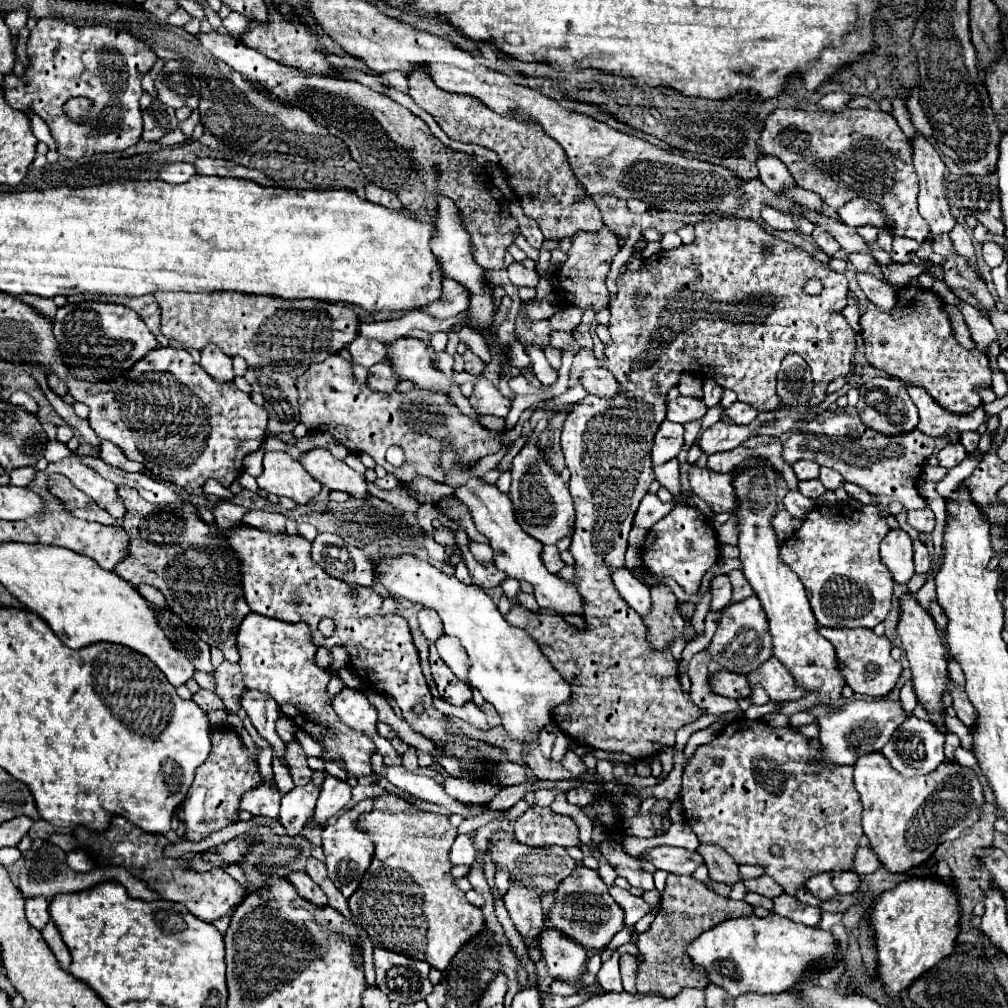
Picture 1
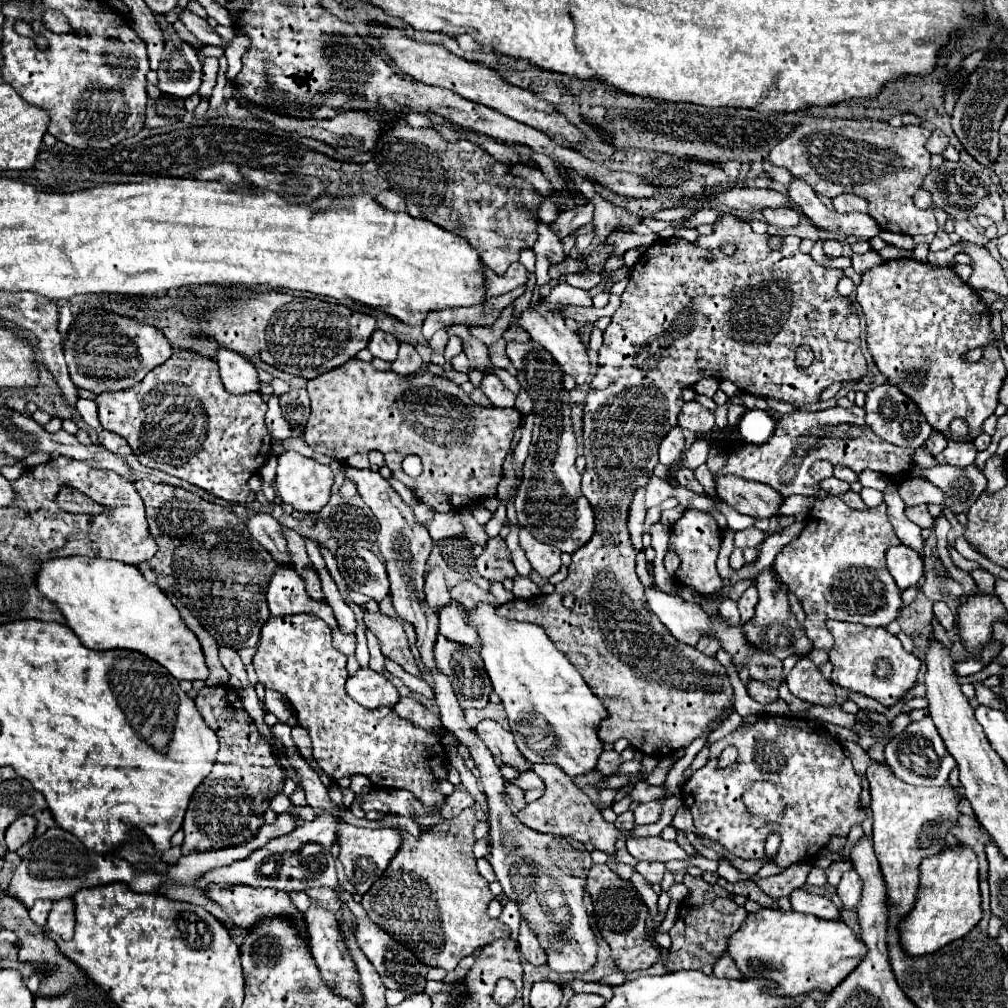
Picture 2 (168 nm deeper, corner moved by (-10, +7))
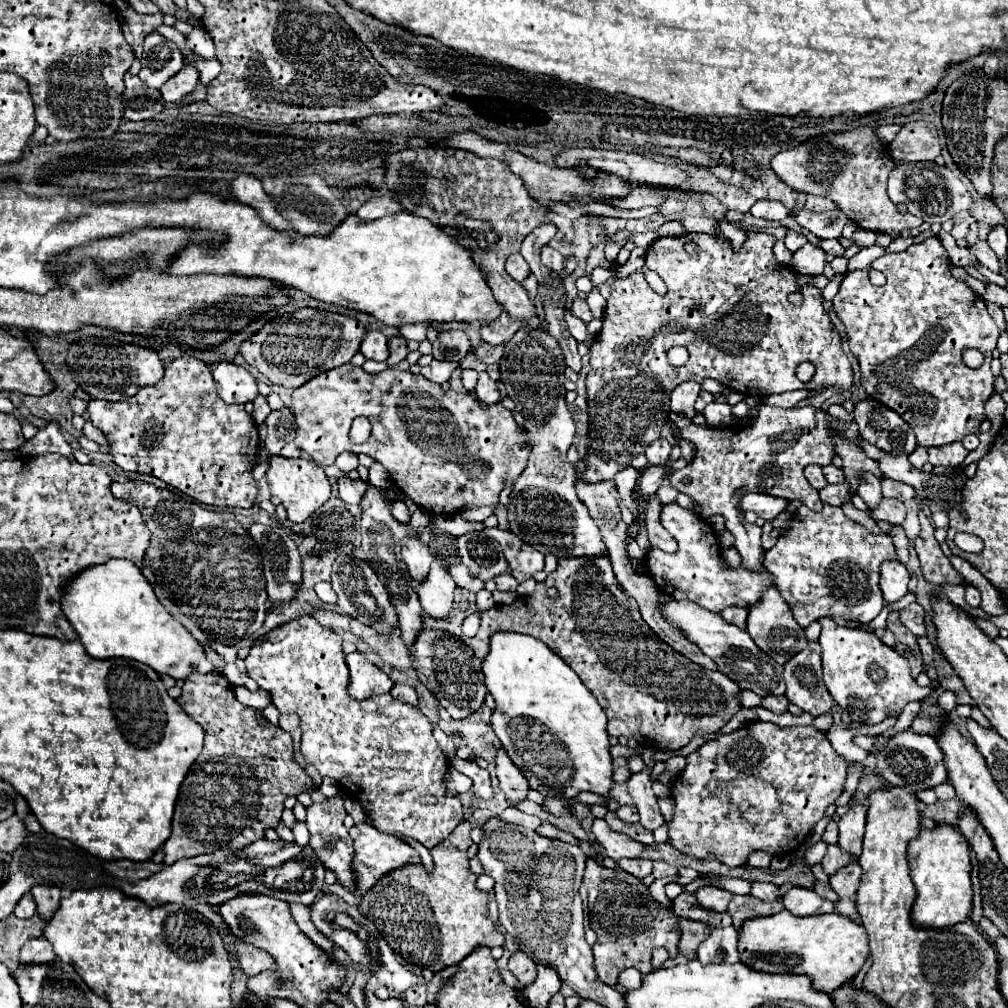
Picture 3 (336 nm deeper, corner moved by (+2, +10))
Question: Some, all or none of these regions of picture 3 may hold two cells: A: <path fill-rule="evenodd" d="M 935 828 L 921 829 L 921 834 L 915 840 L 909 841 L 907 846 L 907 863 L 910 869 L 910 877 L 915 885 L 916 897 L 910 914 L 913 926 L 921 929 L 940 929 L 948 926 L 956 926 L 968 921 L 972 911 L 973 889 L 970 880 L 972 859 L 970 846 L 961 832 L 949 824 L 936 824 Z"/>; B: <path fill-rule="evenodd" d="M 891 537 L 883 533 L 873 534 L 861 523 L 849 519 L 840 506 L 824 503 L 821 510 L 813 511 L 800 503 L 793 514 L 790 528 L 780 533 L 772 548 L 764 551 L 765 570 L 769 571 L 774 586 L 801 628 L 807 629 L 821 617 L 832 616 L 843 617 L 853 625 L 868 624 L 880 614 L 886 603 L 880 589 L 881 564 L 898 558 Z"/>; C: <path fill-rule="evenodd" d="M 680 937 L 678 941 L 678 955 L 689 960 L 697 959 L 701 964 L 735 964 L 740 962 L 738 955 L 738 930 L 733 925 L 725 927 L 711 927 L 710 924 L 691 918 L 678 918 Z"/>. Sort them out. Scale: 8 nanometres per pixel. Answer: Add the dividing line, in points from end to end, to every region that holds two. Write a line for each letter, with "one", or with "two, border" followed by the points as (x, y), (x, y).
A: one
B: one
C: two, border (713, 927), (696, 949), (697, 958)

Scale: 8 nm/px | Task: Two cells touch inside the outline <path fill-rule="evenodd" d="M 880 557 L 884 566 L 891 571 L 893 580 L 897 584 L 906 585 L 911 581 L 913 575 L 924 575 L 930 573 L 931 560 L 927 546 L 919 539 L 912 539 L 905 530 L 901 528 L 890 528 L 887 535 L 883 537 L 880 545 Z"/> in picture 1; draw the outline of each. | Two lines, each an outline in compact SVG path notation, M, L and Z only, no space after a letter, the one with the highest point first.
M890 528L880 545L880 557L897 584L911 581L914 570L914 539L901 528Z
M915 539L913 542L913 551L915 575L929 574L932 556L930 556L927 546L919 539Z

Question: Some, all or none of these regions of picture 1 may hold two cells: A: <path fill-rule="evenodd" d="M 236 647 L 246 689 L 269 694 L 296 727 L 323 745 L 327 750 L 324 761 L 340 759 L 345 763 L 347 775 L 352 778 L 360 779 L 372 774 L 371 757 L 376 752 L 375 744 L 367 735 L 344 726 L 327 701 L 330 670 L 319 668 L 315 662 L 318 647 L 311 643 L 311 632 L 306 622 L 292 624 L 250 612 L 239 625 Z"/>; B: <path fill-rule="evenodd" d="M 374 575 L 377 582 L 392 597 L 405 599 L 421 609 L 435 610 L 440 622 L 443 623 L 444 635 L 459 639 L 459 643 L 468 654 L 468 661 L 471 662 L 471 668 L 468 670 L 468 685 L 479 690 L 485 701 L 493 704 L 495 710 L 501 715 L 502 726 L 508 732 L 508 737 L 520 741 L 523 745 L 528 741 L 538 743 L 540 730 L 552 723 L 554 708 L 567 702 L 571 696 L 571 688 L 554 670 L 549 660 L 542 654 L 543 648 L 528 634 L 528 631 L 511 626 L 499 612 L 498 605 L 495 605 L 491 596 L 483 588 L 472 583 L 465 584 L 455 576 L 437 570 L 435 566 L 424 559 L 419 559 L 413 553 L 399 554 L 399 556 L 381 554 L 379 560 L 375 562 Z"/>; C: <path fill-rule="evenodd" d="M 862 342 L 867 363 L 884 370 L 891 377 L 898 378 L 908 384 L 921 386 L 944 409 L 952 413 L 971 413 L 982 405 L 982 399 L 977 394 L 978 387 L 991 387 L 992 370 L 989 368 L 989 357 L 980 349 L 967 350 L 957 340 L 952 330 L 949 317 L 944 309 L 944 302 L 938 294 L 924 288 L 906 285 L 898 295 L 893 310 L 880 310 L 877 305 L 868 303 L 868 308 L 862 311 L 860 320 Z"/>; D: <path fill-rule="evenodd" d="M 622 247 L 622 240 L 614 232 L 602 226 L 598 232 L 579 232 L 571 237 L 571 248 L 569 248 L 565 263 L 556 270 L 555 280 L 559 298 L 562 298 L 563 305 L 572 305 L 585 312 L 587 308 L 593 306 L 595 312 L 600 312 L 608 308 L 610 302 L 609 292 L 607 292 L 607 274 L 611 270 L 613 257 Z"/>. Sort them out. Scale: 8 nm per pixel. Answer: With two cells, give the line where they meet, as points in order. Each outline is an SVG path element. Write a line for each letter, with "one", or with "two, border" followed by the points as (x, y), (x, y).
A: one
B: one
C: one
D: one

